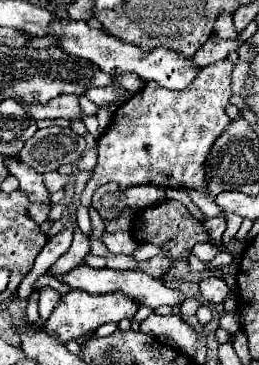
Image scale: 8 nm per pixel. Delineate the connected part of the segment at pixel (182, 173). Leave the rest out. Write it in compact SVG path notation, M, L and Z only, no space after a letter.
M222 59L218 63L212 63L200 71L196 77L196 83L192 87L186 87L184 91L172 91L164 89L158 83L146 83L142 91L126 99L116 111L114 111L114 121L110 127L102 133L102 137L96 143L98 151L98 163L92 169L92 175L86 183L86 189L80 195L80 201L84 207L90 207L94 191L108 183L116 181L122 189L134 187L134 185L158 185L158 187L172 187L172 189L196 189L202 193L208 193L206 187L206 169L204 163L210 155L214 139L222 135L224 127L228 127L228 115L226 115L226 105L230 103L232 93L232 61Z

